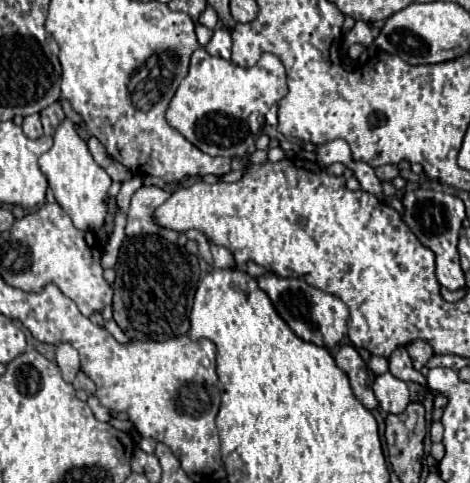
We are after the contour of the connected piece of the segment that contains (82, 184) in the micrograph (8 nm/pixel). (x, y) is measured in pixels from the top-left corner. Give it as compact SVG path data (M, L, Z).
M65 118L53 134L53 148L39 158L39 168L45 174L49 188L53 190L59 206L71 216L73 224L81 230L97 230L103 226L107 216L107 200L109 200L109 174L93 160L87 142L77 134L75 124Z

